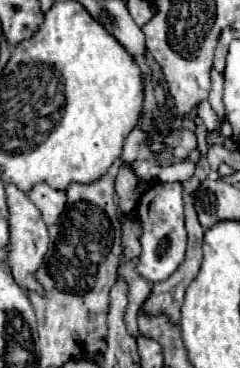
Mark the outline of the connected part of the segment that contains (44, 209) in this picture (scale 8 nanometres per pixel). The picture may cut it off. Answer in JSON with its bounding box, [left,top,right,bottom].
[27,183,65,225]

